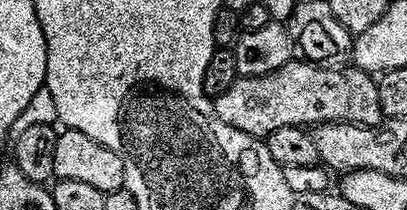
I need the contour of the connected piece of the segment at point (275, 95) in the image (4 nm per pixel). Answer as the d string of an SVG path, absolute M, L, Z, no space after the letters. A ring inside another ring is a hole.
M293 60L286 66L282 66L282 70L275 71L274 74L243 77L237 80L234 86L230 86L230 90L226 90L226 94L215 97L216 119L228 128L232 128L236 132L244 133L245 137L248 138L252 138L252 136L261 136L261 138L264 138L280 129L309 126L308 124L312 124L311 126L319 126L325 123L349 123L359 124L365 127L381 127L386 117L381 108L381 92L377 79L371 73L366 73L358 67L350 66L348 68L348 70L330 70L331 67L328 66L315 65L305 60Z

